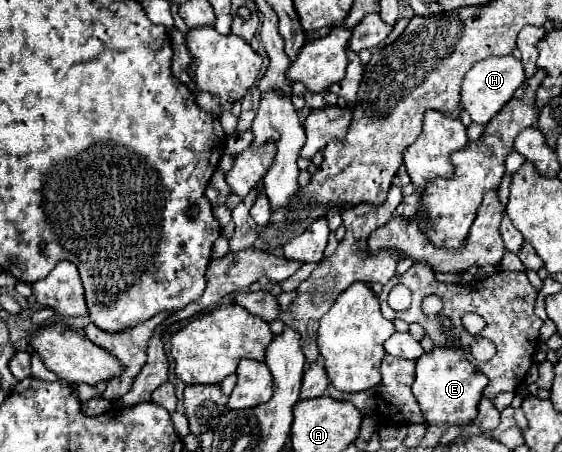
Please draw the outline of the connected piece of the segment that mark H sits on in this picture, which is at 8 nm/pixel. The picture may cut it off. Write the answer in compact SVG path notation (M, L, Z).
M488 57L478 61L464 77L462 83L462 105L474 123L486 125L514 95L514 91L524 83L524 67L520 59L508 57Z

